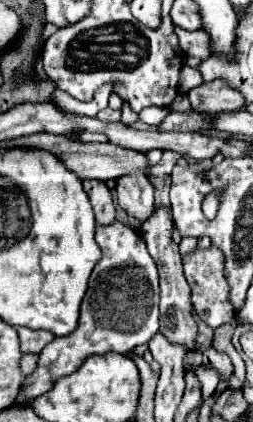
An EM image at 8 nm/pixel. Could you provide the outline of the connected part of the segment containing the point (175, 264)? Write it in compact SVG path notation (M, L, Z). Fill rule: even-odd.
M166 208L154 210L154 214L146 220L146 224L142 224L144 242L148 246L150 256L158 264L158 272L160 272L160 314L162 314L160 332L170 342L186 344L192 348L192 352L196 352L194 338L196 338L198 328L192 316L192 306L190 306L190 286L182 274L182 256L178 252L178 244L172 240L172 230L174 230L174 222Z

